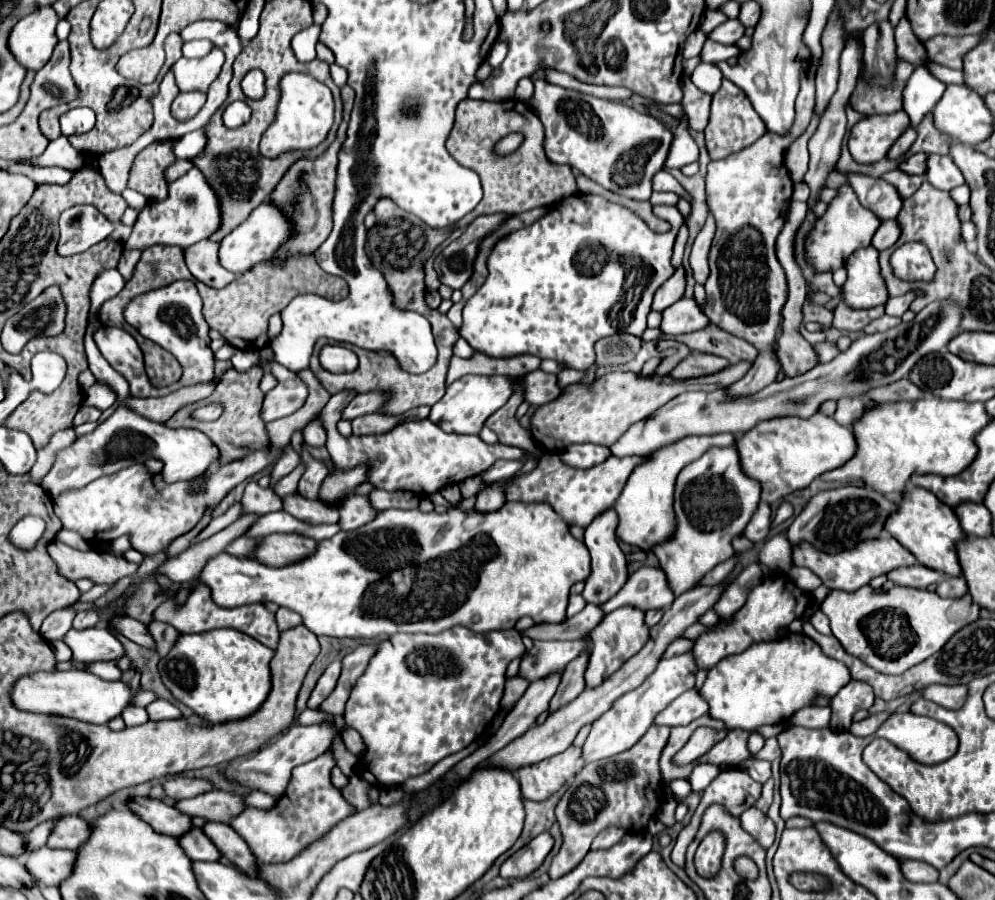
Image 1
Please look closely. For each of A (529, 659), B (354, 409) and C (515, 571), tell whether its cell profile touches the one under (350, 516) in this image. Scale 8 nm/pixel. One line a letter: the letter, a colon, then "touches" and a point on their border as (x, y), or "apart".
A: apart
B: apart
C: touches (361, 525)

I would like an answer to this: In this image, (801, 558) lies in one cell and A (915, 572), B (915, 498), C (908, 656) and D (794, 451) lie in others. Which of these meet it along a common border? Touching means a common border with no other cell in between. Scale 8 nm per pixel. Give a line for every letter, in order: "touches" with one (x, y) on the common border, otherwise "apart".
A: touches (901, 566)
B: touches (902, 545)
C: touches (850, 591)
D: apart

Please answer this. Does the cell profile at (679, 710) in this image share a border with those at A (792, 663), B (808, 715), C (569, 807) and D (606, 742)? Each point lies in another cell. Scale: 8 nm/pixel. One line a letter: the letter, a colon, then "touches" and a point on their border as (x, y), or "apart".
A: touches (705, 700)
B: apart
C: touches (662, 725)
D: touches (671, 702)

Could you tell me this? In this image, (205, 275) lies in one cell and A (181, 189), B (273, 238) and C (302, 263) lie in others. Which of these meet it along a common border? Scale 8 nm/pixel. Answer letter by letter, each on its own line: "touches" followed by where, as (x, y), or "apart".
A: touches (195, 242)
B: touches (221, 265)
C: touches (212, 286)

